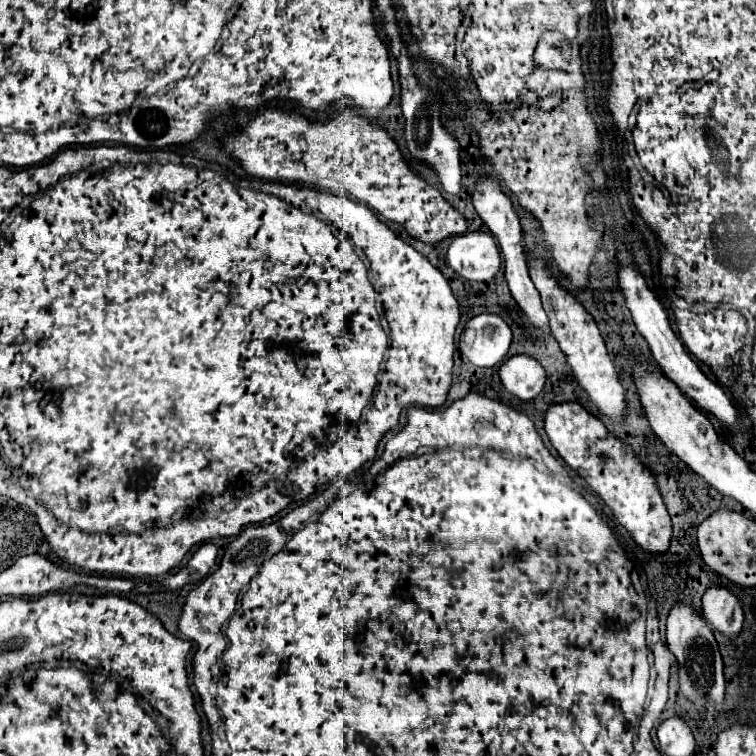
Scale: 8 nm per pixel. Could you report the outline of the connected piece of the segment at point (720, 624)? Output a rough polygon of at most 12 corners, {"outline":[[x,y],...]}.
{"outline":[[711,584],[703,618],[723,636],[741,632],[743,608],[729,588]]}

